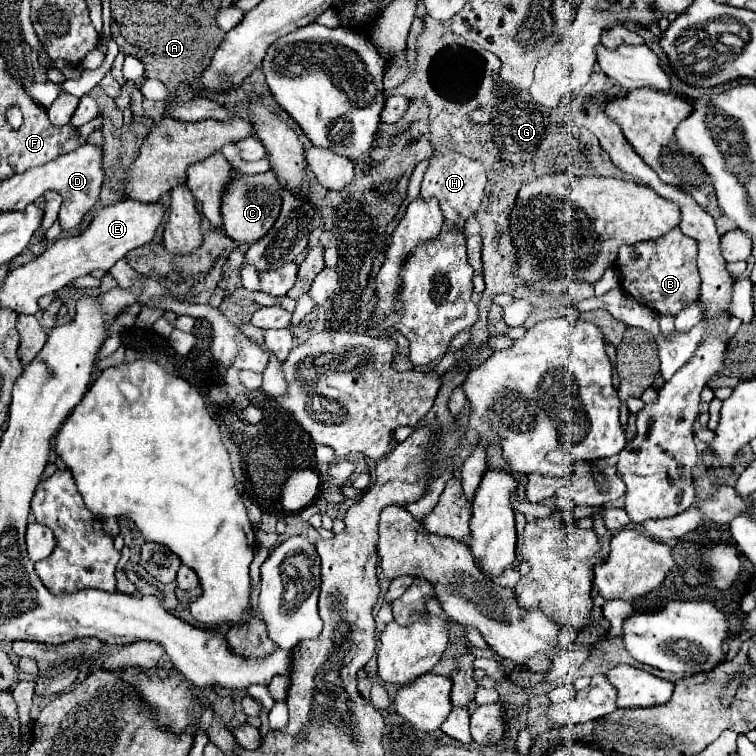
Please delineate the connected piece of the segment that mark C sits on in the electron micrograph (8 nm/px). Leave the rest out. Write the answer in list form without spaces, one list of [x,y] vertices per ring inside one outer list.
[[[272,172],[246,176],[240,174],[234,180],[230,180],[230,186],[226,186],[222,194],[222,228],[224,234],[240,244],[252,244],[260,240],[276,222],[280,212],[280,186]]]

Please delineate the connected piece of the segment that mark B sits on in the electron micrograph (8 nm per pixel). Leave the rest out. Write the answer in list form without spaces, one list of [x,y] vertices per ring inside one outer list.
[[[680,228],[670,230],[654,242],[636,242],[620,248],[616,266],[622,276],[622,288],[634,296],[640,304],[656,310],[658,314],[676,314],[686,304],[694,302],[700,294],[698,276],[698,244],[694,238],[684,236]]]

